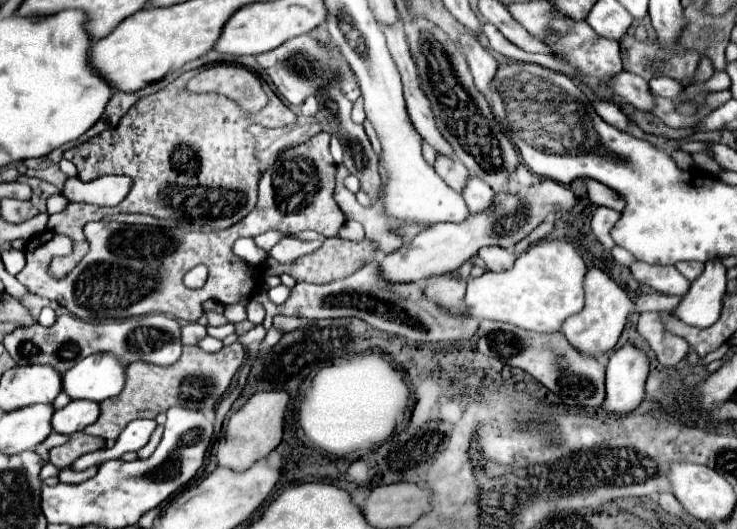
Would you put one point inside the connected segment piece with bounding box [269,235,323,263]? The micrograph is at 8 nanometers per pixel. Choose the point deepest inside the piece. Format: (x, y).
(290, 248)

